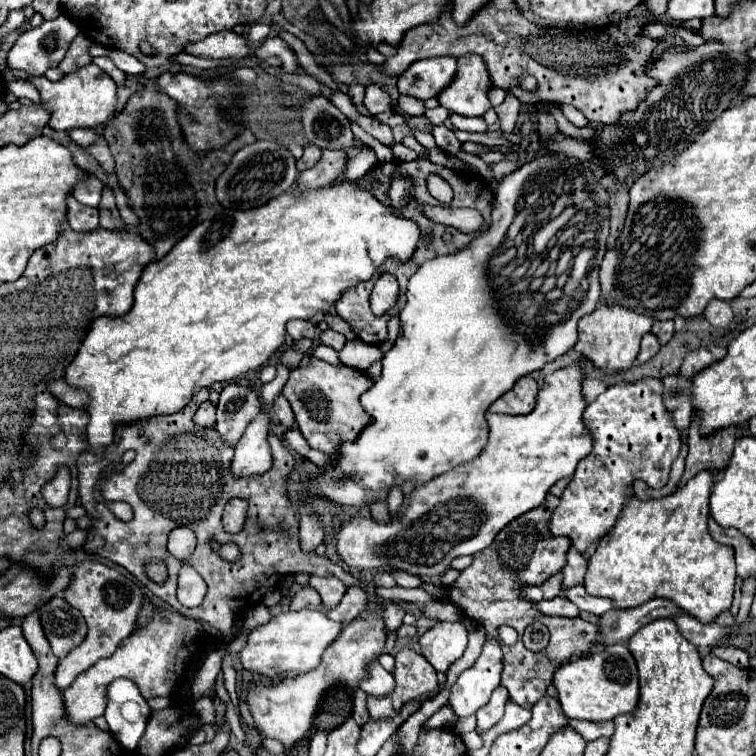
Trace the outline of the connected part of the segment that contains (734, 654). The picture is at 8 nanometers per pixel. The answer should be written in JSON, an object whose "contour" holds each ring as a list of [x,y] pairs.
{"contour":[[[734,646],[714,648],[712,654],[718,656],[718,658],[722,658],[722,660],[726,660],[726,662],[730,662],[730,664],[734,664],[734,666],[738,666],[738,668],[748,668],[748,660],[750,660],[750,658],[748,658],[748,654],[746,654],[744,650],[740,650],[740,648],[734,648]]]}

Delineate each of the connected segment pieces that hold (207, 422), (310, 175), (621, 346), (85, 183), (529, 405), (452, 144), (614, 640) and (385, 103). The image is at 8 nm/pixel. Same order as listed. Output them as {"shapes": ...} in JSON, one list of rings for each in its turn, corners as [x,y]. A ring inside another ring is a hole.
{"shapes":[[[[204,402],[198,408],[198,412],[194,416],[194,422],[198,426],[214,426],[214,422],[216,422],[216,406],[212,402]]],[[[324,150],[322,152],[322,158],[320,162],[310,168],[310,170],[304,170],[300,176],[298,176],[298,190],[302,192],[308,192],[308,190],[318,190],[322,186],[330,186],[334,182],[336,176],[340,176],[346,168],[346,158],[344,158],[344,152],[334,152],[334,150]]],[[[600,304],[592,314],[584,316],[578,322],[578,342],[574,346],[574,350],[578,354],[584,354],[584,358],[588,358],[598,370],[606,372],[606,374],[616,374],[616,372],[624,372],[628,368],[632,368],[638,352],[640,352],[640,340],[646,332],[650,332],[652,328],[652,318],[648,316],[640,316],[632,310],[626,310],[622,306],[604,306]]],[[[88,176],[86,180],[80,180],[74,188],[74,198],[82,204],[88,206],[98,206],[100,204],[100,192],[102,192],[102,182],[96,176]]],[[[532,376],[520,378],[504,396],[500,396],[488,410],[496,414],[528,414],[536,406],[538,384]]],[[[444,124],[434,126],[432,136],[434,136],[434,140],[436,140],[440,150],[444,150],[448,154],[454,154],[454,152],[460,150],[460,142],[458,142],[458,138],[454,136],[454,132],[448,126],[444,126]]],[[[650,600],[648,604],[632,608],[630,612],[610,610],[600,616],[600,624],[598,624],[600,638],[602,638],[600,642],[604,642],[604,646],[628,642],[632,634],[636,634],[642,626],[650,624],[652,620],[668,618],[674,614],[680,614],[680,610],[674,606],[674,602],[668,600]]],[[[370,84],[370,86],[366,86],[364,106],[366,106],[366,110],[374,116],[374,114],[386,112],[386,110],[392,110],[392,100],[390,100],[390,96],[388,96],[380,86]]]]}

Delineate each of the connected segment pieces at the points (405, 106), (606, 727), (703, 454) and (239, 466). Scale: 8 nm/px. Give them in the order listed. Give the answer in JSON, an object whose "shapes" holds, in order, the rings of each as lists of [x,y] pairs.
{"shapes":[[[[400,96],[398,100],[396,100],[396,104],[400,106],[400,110],[404,112],[404,114],[410,114],[410,116],[422,116],[424,114],[424,102],[420,102],[420,100],[416,100],[416,98],[408,98],[408,96]]],[[[568,718],[568,725],[572,726],[578,734],[582,734],[586,740],[612,736],[612,732],[614,732],[614,724],[612,722],[586,722],[586,720]]],[[[698,418],[692,420],[688,428],[688,456],[686,456],[686,470],[680,478],[680,484],[686,484],[690,478],[694,478],[702,470],[722,472],[732,456],[734,442],[736,442],[736,428],[724,428],[716,434],[702,438],[698,432]]],[[[262,410],[246,428],[244,436],[236,444],[236,454],[232,460],[232,476],[252,476],[264,474],[272,466],[272,454],[268,446],[270,434],[270,414]]]]}

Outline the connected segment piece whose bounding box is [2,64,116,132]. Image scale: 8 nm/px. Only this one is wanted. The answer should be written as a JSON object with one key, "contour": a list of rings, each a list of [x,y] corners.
{"contour":[[[96,64],[82,66],[74,72],[68,72],[58,82],[50,82],[45,76],[26,76],[25,72],[2,72],[4,84],[10,84],[10,80],[28,80],[37,90],[40,90],[40,100],[44,106],[48,106],[48,112],[52,112],[52,118],[48,122],[54,130],[72,130],[72,128],[96,128],[100,124],[106,124],[110,116],[116,112],[116,84],[114,80],[100,70]]]}

